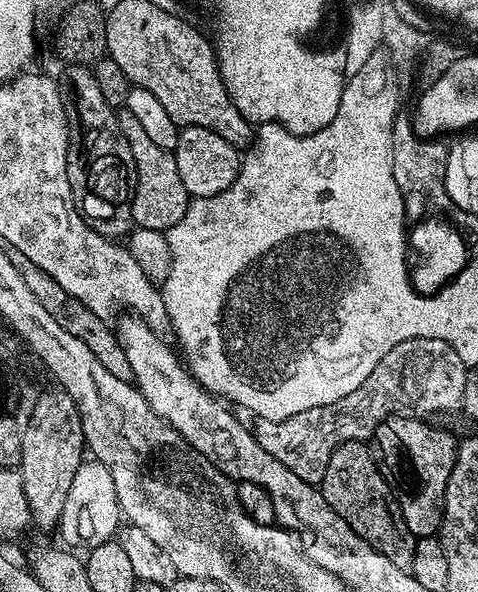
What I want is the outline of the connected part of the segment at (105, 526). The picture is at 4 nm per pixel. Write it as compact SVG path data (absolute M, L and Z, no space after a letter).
M95 461L81 463L78 473L74 473L74 481L70 484L70 494L66 497L66 505L62 505L62 517L58 524L58 532L60 531L61 537L65 539L63 542L72 549L97 547L109 542L115 536L112 534L115 533L119 523L122 523L122 516L118 505L118 493L114 493L114 477L110 477L110 469L106 469L106 465Z

